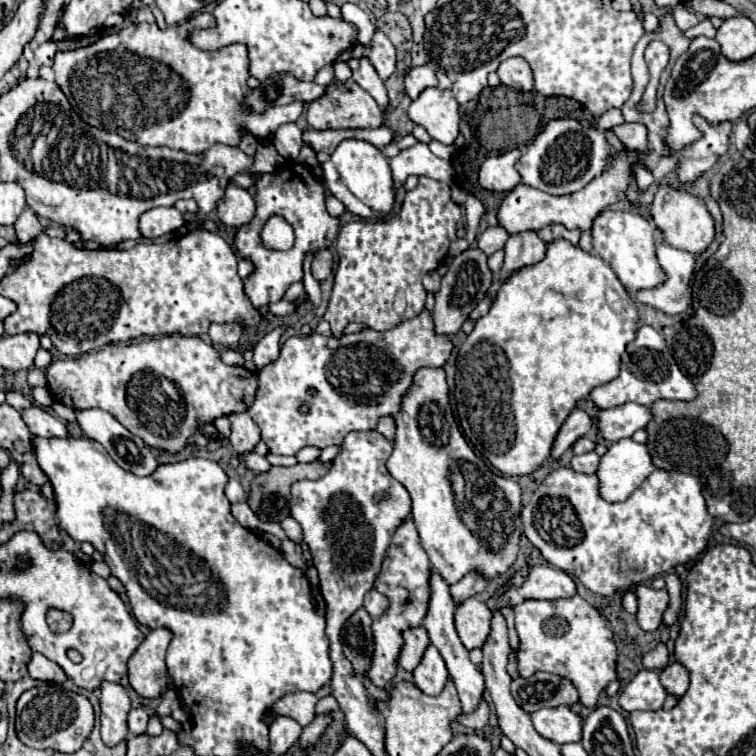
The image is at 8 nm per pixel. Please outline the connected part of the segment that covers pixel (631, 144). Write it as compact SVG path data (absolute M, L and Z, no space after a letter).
M625 122L621 126L615 126L613 132L627 150L639 150L639 152L647 154L647 128L643 124Z

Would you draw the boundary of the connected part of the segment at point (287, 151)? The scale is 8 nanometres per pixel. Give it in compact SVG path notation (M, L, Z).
M283 124L273 136L273 146L285 160L299 162L299 152L303 146L303 130L297 124Z

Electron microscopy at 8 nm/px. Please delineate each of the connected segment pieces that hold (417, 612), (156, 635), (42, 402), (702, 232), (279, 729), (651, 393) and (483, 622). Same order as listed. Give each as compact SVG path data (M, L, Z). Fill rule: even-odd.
M407 518L393 534L391 544L387 548L383 566L381 566L381 574L375 580L375 590L383 592L383 596L389 598L389 608L383 616L375 618L371 624L373 630L373 640L375 640L375 648L373 648L373 658L369 664L369 670L365 672L365 676L379 688L385 688L391 684L395 672L397 672L397 662L399 662L399 652L403 648L403 632L407 628L417 628L423 624L423 616L427 616L427 600L431 598L431 588L429 588L429 580L431 580L431 562L425 554L425 550L419 544L419 536L415 530L415 524L411 518ZM387 574L395 574L397 584L391 588L387 584L387 580L383 576Z
M151 630L143 644L127 662L127 678L141 698L157 698L167 688L165 654L171 642L171 630Z
M35 387L30 390L30 393L33 396L34 402L43 408L47 408L53 403L47 388Z
M659 184L659 190L649 206L653 222L657 224L657 228L663 232L663 240L675 248L681 250L689 250L695 254L701 254L715 236L715 228L713 228L713 218L707 210L707 204L703 198L681 190L681 188L673 188L669 184Z
M277 716L275 722L269 726L269 738L271 738L271 752L275 754L285 754L301 736L301 726L287 718L287 716Z
M641 326L637 330L635 340L631 344L627 344L627 358L621 364L621 374L615 380L611 380L591 392L591 400L599 408L615 408L625 402L651 406L661 398L695 400L695 396L697 396L695 384L675 364L669 348L665 344L663 334L651 326Z
M467 598L455 610L455 628L467 650L481 648L491 632L491 616L493 612L485 602L477 598Z

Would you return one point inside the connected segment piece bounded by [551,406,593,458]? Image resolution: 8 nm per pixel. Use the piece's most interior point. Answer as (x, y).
(578, 424)

